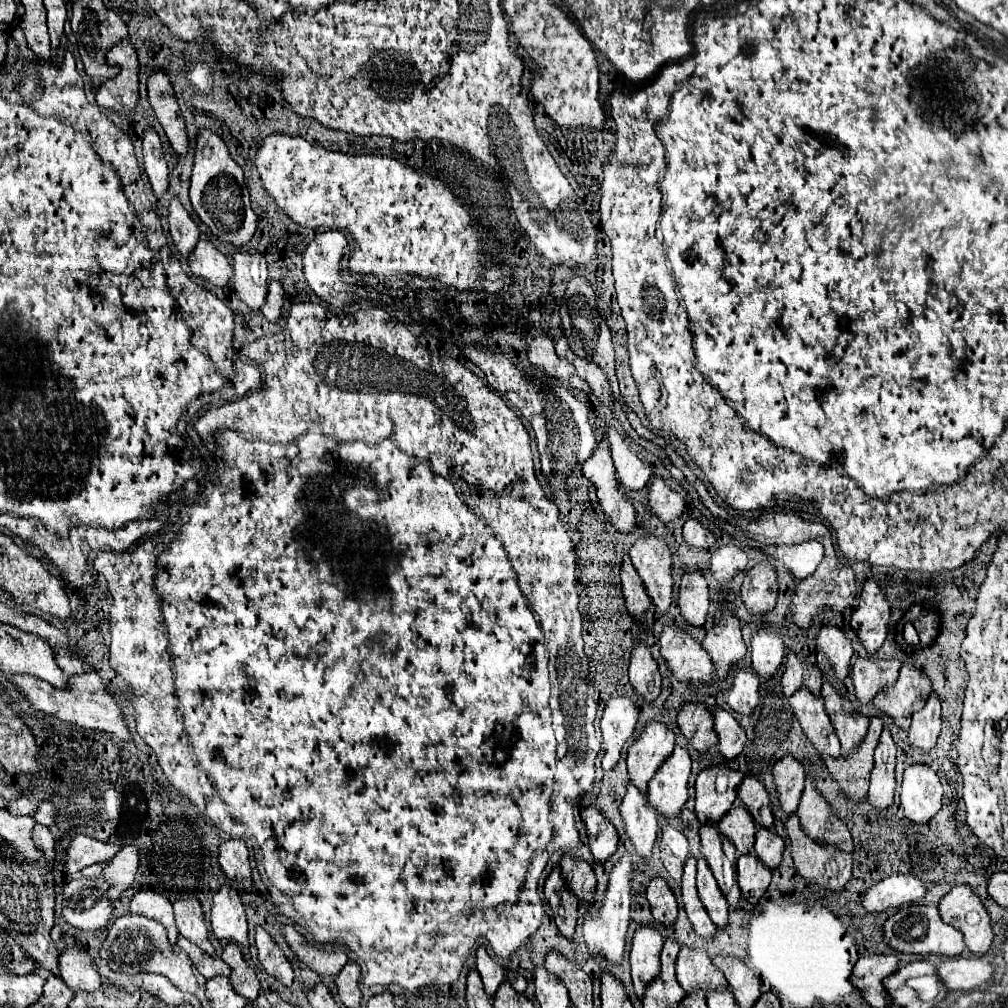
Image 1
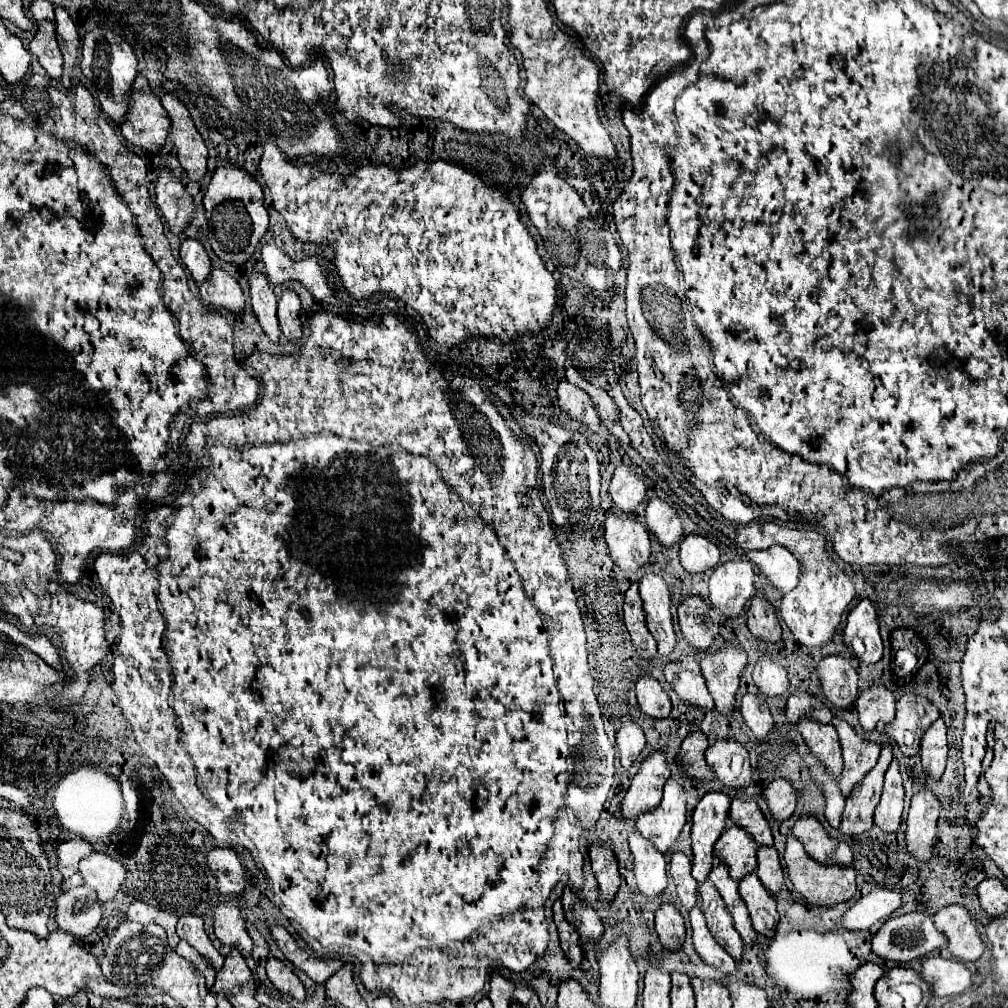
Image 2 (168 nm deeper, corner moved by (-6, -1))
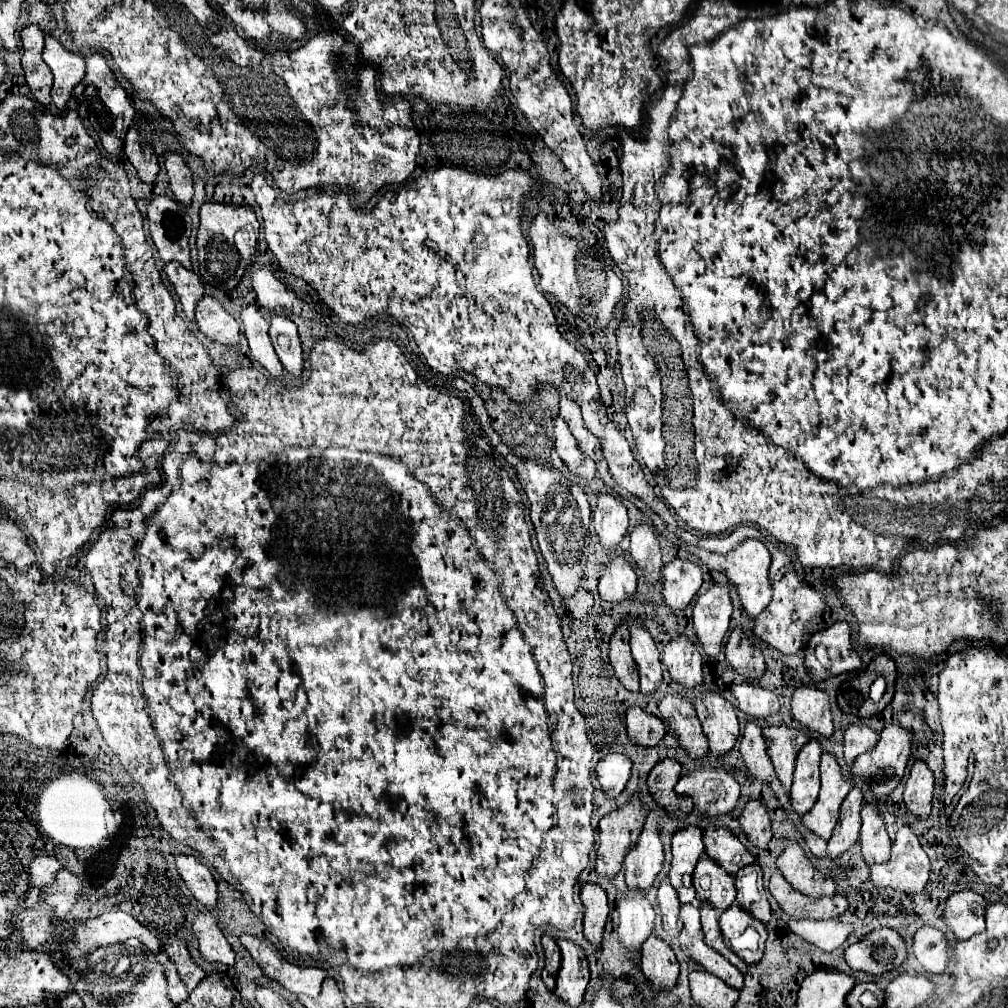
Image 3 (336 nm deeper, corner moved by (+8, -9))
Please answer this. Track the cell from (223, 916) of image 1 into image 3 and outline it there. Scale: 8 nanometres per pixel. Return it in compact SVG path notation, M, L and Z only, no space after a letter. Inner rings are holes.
M206 910L200 912L192 923L192 931L198 938L200 956L206 962L220 962L226 966L234 966L234 950L220 932L216 918L212 914L206 916Z

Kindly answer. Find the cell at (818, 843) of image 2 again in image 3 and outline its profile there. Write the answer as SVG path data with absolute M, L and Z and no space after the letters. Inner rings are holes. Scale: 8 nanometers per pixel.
M790 842L788 848L780 854L776 862L778 870L790 882L790 886L810 898L824 898L834 896L834 882L824 872L818 872L812 862L806 858L800 844Z

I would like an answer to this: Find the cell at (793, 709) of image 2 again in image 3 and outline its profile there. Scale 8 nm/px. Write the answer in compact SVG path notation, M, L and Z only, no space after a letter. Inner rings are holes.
M786 724L766 726L766 728L762 728L762 736L768 742L766 752L770 754L770 760L774 762L774 772L778 774L778 780L782 782L784 792L790 796L794 762L796 762L800 748L810 740L810 736L802 730L790 728Z

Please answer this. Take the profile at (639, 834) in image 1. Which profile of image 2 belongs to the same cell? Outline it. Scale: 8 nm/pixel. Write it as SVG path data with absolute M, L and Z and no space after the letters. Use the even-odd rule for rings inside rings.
M634 828L628 834L628 844L634 856L634 876L638 890L646 896L656 896L666 890L666 860L652 842L644 842L644 836Z

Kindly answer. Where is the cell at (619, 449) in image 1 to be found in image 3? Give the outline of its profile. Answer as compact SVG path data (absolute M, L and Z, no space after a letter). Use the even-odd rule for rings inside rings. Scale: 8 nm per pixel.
M598 496L598 506L594 512L594 530L606 552L616 550L616 546L622 542L628 532L628 514L626 506L618 496Z

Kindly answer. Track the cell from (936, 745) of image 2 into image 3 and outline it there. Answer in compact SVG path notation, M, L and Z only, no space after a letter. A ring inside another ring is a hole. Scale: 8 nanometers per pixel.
M916 760L904 790L904 804L914 818L928 818L930 804L932 804L932 790L934 790L934 776L922 760Z

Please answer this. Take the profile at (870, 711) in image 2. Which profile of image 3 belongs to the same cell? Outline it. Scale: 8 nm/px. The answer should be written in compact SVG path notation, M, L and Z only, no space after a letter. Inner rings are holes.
M858 724L850 726L844 732L844 762L848 766L852 766L860 754L864 754L876 746L878 738L880 738L880 734L868 726L858 726Z

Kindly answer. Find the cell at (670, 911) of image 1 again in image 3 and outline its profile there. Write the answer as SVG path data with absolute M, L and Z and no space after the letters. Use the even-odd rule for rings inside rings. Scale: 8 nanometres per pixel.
M656 936L648 938L642 946L642 974L656 990L672 990L678 982L680 964L672 952L672 948L658 940Z

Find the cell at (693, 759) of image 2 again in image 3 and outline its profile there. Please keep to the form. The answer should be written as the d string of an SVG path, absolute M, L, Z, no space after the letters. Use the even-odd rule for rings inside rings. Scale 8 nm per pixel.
M666 758L658 762L658 766L654 766L654 770L648 774L648 790L660 808L682 820L694 810L694 804L690 798L682 798L674 792L680 774L682 766L674 758Z

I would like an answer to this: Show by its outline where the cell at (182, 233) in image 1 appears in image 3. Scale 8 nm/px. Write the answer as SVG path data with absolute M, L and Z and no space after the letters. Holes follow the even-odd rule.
M178 262L166 264L164 272L166 272L166 278L172 284L176 296L180 298L186 318L194 320L194 308L196 308L198 300L204 296L204 284L200 282L200 278L192 270L186 270Z

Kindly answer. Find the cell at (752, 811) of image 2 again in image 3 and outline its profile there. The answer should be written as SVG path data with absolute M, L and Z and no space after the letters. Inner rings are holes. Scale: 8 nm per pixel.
M710 828L704 832L704 846L710 860L718 862L726 872L736 874L742 866L754 862L754 856L742 846L742 842L726 828Z

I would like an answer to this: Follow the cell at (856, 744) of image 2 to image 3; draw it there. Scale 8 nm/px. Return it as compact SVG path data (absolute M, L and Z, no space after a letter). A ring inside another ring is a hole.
M824 752L820 760L820 778L822 778L822 786L820 786L818 802L808 814L802 816L802 824L810 832L828 840L838 822L840 804L844 802L846 794L852 790L852 782L842 776L836 758L830 756L828 752Z

